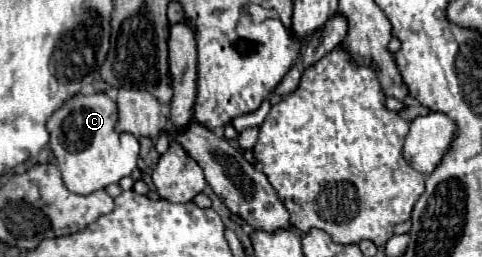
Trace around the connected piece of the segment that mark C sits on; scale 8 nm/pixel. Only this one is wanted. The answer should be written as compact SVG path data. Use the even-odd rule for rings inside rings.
M93 93L87 97L77 95L49 117L49 147L69 191L89 195L93 191L105 189L111 183L117 183L125 175L131 175L131 171L137 167L139 143L131 133L117 133L115 123L117 107L115 101L109 99L105 93ZM69 129L73 129L73 141L67 137Z

